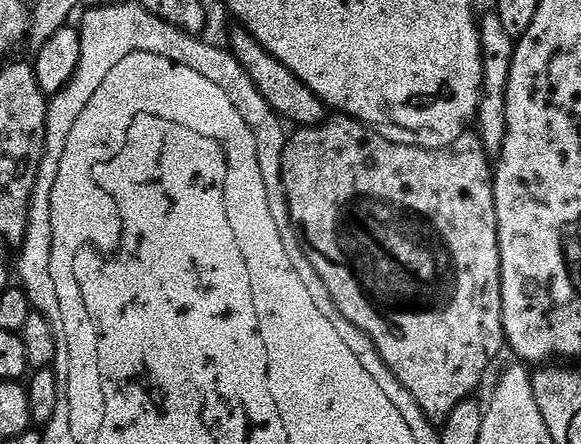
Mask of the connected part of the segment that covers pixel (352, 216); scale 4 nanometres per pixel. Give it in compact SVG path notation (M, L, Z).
M329 116L317 126L307 126L293 133L288 135L282 154L280 189L286 194L289 218L293 222L297 237L300 238L307 260L314 266L320 280L323 280L341 315L372 340L373 347L379 352L385 366L397 377L401 387L416 400L425 417L434 424L444 424L447 416L455 412L455 404L474 393L473 389L480 384L481 377L489 370L489 365L500 356L501 349L504 351L507 346L501 319L503 296L501 249L493 191L495 170L491 165L490 155L485 153L481 139L473 132L460 134L444 150L425 150L416 144L404 146L401 142L392 142L374 127L366 126L364 122L348 116Z

